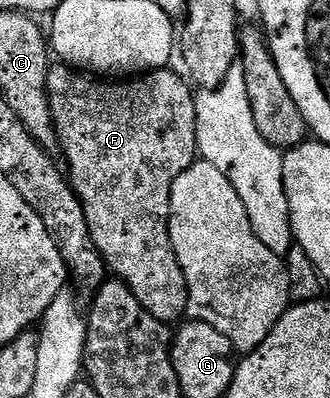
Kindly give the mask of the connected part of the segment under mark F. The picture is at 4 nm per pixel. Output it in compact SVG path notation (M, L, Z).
M56 65L48 72L48 100L54 117L56 132L60 138L60 151L64 155L63 162L66 164L67 174L70 176L72 188L80 199L82 209L86 213L86 225L92 234L94 245L100 251L105 261L107 270L112 271L119 282L124 283L134 293L134 297L155 319L161 319L165 325L172 325L187 312L188 309L188 286L186 277L178 265L178 257L170 245L170 233L168 232L168 218L170 217L170 193L174 181L190 169L190 165L197 162L198 148L196 146L196 95L190 86L189 80L183 74L175 75L172 69L161 69L145 74L143 77L132 77L129 83L124 81L101 81L91 74L76 70L75 67L67 65Z

